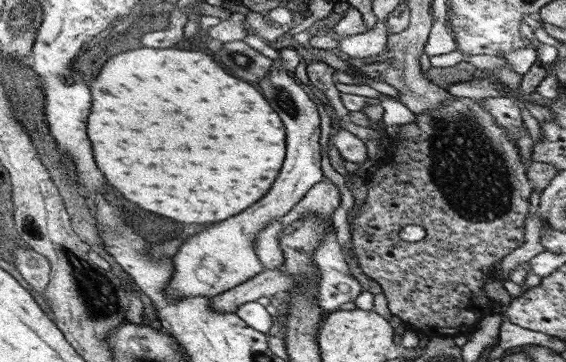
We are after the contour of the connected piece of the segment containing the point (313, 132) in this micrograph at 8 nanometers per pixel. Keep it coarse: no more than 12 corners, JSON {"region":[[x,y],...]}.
{"region":[[272,60],[259,82],[285,160],[251,208],[181,242],[173,300],[264,270],[253,239],[322,180],[315,104]]}

